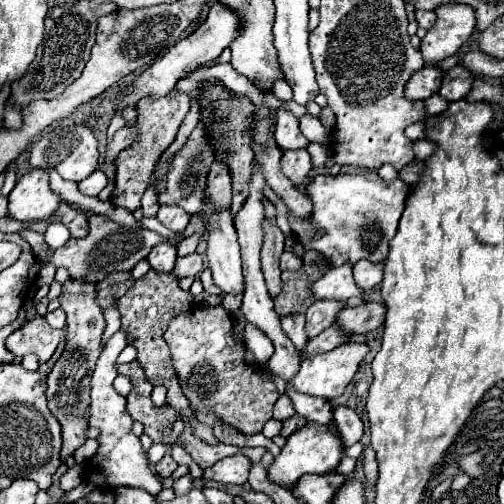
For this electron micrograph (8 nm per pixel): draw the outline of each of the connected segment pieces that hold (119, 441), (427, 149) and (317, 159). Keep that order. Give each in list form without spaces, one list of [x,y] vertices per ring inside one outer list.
[[[118,330],[106,344],[106,348],[102,350],[98,362],[96,362],[96,370],[92,374],[92,388],[90,388],[90,398],[92,398],[92,416],[90,416],[90,426],[100,430],[98,440],[98,450],[96,454],[86,462],[84,468],[84,480],[98,486],[98,488],[108,488],[108,490],[116,490],[120,486],[132,486],[132,488],[142,488],[146,492],[150,492],[152,496],[156,496],[162,490],[162,484],[158,480],[158,476],[154,476],[148,468],[148,460],[146,454],[142,450],[142,444],[138,440],[138,436],[132,434],[132,416],[126,410],[126,398],[120,396],[114,388],[112,388],[112,380],[118,376],[116,372],[116,360],[120,356],[120,352],[126,348],[126,332]]]
[[[426,139],[416,140],[413,143],[413,151],[415,157],[421,161],[424,161],[426,160],[426,158],[429,158],[435,149],[436,149],[436,144]]]
[[[310,144],[306,150],[308,150],[308,154],[312,156],[312,164],[314,164],[316,168],[326,162],[326,148],[324,148],[322,144]]]

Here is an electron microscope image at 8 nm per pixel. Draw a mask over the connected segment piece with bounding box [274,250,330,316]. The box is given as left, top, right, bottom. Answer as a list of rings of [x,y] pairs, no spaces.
[[[309,250],[309,262],[297,271],[288,270],[282,272],[282,294],[274,300],[274,308],[280,316],[284,314],[304,314],[306,308],[314,302],[310,287],[330,266],[326,268],[316,268],[314,264],[317,260],[324,259],[322,254],[314,250]]]

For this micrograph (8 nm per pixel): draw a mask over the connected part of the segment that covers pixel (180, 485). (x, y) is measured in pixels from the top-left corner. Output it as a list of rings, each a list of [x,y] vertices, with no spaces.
[[[190,474],[174,480],[174,492],[176,492],[176,496],[182,496],[182,494],[190,492],[192,488],[194,488],[194,480],[192,480]]]

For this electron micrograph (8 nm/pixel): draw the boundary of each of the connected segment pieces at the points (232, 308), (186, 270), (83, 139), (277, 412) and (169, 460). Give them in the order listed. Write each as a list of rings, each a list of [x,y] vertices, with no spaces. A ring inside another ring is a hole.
[[[225,294],[222,298],[222,306],[226,312],[232,314],[241,307],[242,294]]]
[[[192,252],[192,254],[188,254],[188,256],[178,256],[178,260],[176,260],[176,266],[172,268],[172,274],[180,280],[180,278],[186,278],[186,276],[196,276],[196,274],[200,274],[204,270],[204,260],[202,260],[202,256],[200,254],[196,254],[196,252]]]
[[[54,122],[52,126],[48,126],[48,130],[42,132],[38,142],[30,148],[32,168],[56,170],[64,180],[72,180],[72,182],[80,182],[86,176],[90,176],[94,170],[98,170],[98,158],[100,158],[98,144],[92,130],[76,122]]]
[[[282,394],[282,396],[278,398],[278,402],[274,404],[274,420],[284,422],[284,420],[288,420],[288,418],[292,418],[292,416],[294,416],[292,400],[290,400],[286,394]]]
[[[170,448],[166,450],[166,454],[164,454],[164,458],[156,464],[156,474],[160,476],[160,478],[168,478],[174,470],[176,470],[176,462],[174,462],[174,458],[170,456]]]

